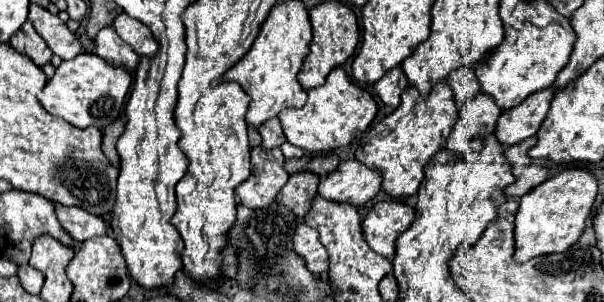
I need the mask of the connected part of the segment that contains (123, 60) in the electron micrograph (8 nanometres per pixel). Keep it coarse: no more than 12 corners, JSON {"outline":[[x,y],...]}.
{"outline":[[113,27],[95,37],[95,53],[115,67],[135,71],[139,55]]}

